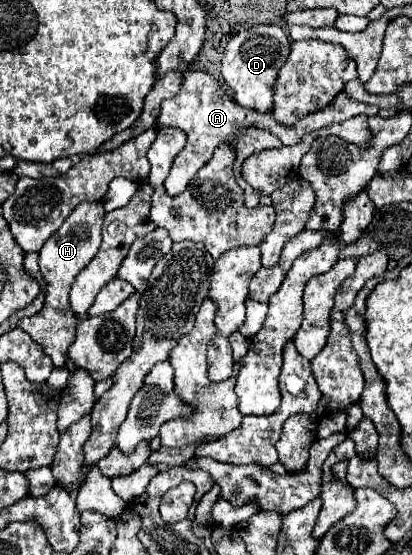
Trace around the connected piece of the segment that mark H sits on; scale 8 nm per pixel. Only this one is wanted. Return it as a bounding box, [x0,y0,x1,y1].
[19,204,103,368]

